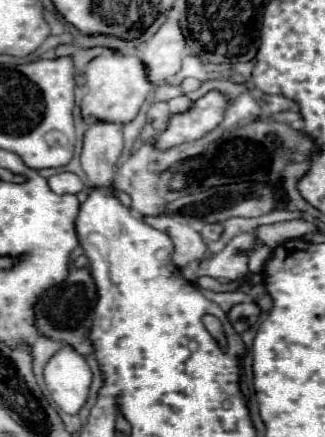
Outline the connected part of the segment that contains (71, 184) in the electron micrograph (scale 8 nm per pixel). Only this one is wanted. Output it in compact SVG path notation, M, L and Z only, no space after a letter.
M56 173L56 175L48 177L48 187L58 195L60 193L78 193L84 189L80 177L74 173Z

